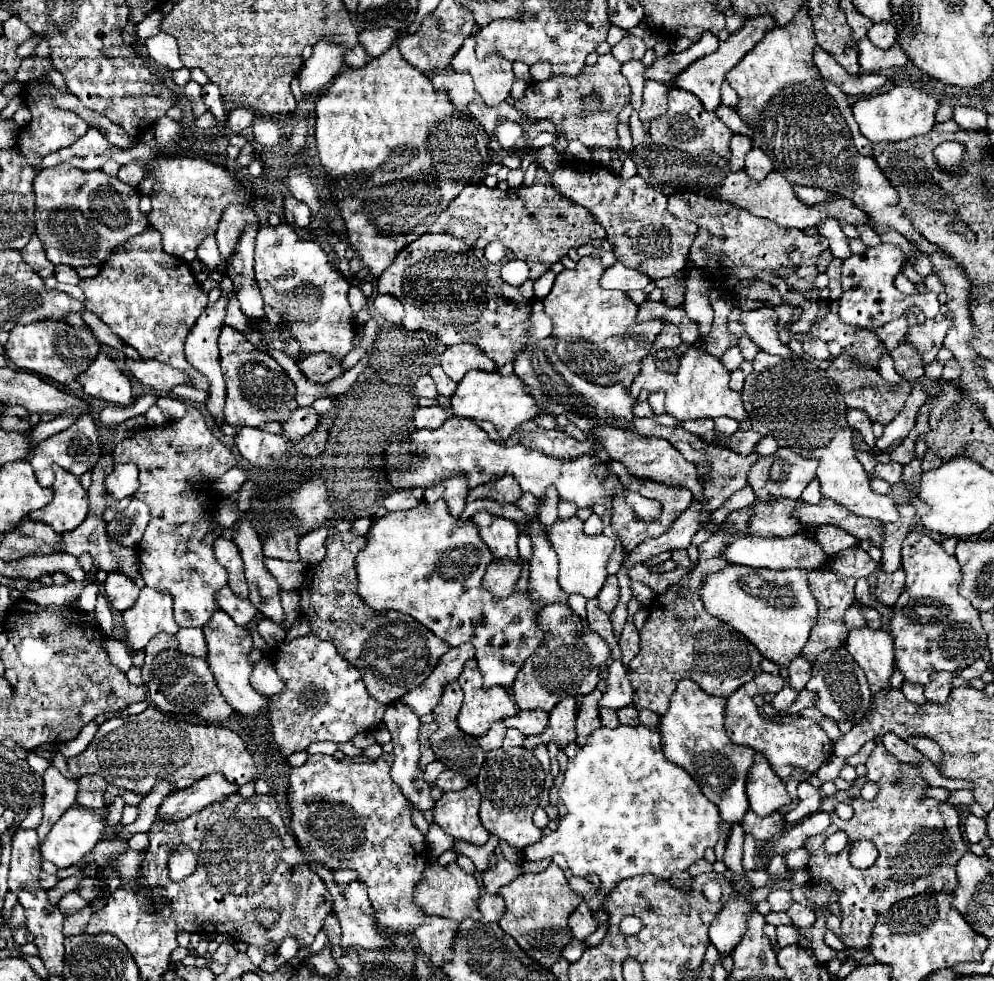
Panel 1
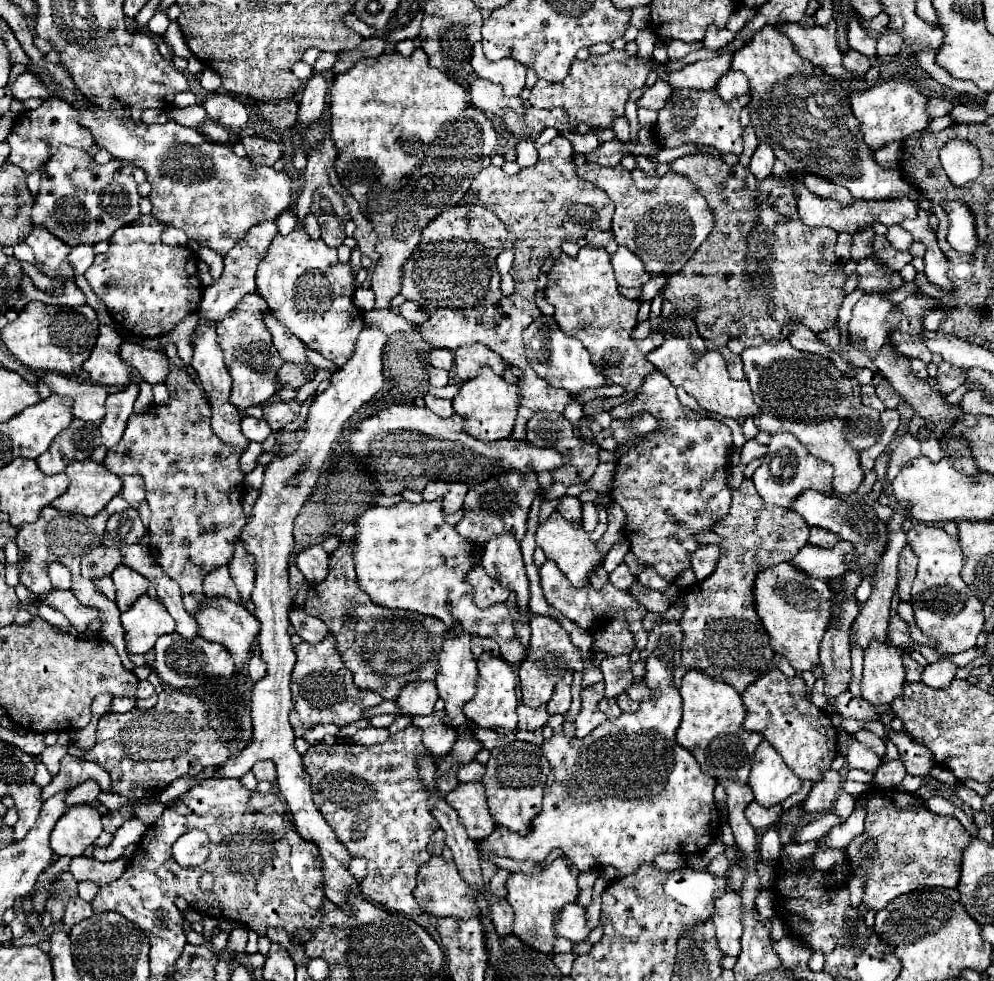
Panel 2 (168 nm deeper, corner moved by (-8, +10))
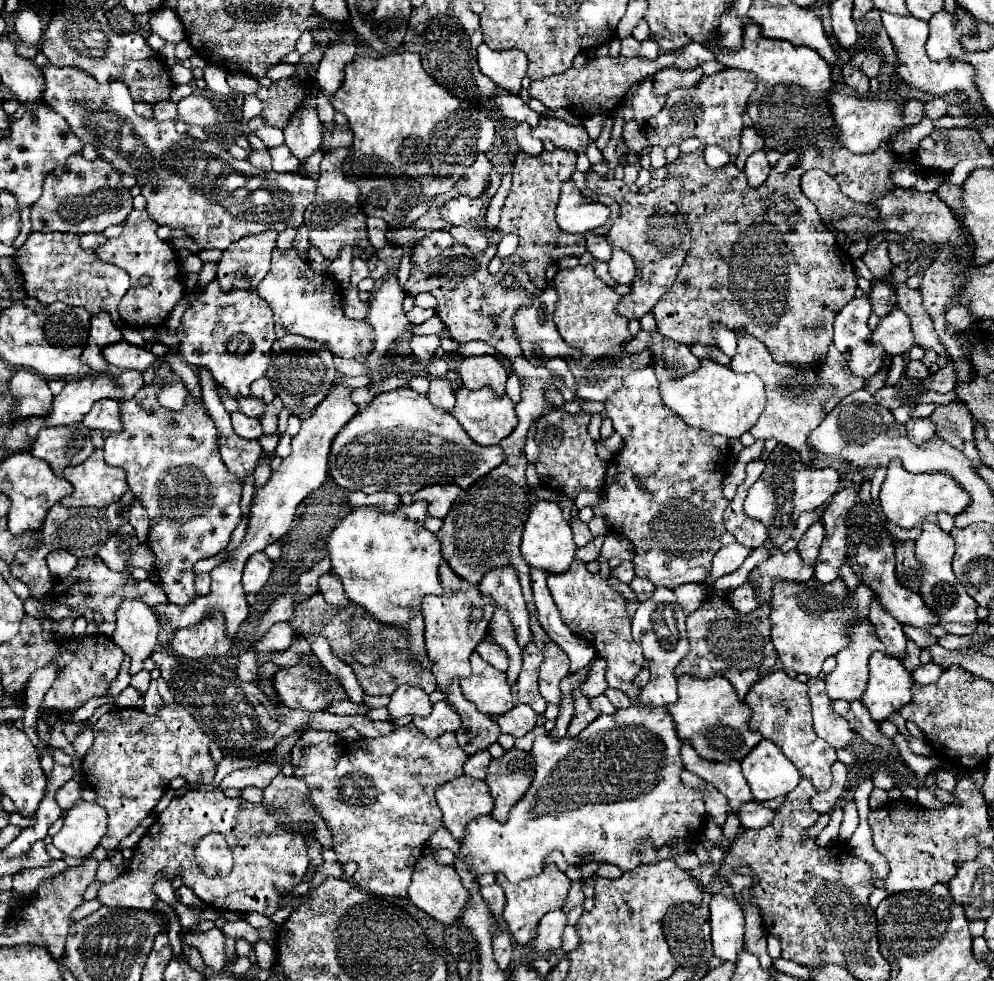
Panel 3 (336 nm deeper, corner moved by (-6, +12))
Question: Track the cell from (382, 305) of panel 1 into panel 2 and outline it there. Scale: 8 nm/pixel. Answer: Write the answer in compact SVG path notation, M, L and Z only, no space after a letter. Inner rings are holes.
M405 302L405 304L401 306L401 316L403 316L405 320L417 322L417 324L421 324L421 322L425 322L425 320L429 318L427 312L425 312L419 304L415 304L415 302Z

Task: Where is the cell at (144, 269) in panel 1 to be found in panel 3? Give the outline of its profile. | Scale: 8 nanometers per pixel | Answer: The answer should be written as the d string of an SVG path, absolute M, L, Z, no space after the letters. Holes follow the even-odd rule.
M133 210L127 216L127 220L123 222L121 236L107 240L103 246L99 246L95 250L95 254L99 256L99 260L115 264L131 276L131 288L119 304L121 320L129 328L143 330L143 328L163 326L169 318L169 312L185 296L185 284L183 284L181 268L179 268L179 256L169 242L157 238L157 224L155 224L155 220L149 218L149 214L145 210ZM141 276L149 278L147 286L141 286L141 282L139 282Z

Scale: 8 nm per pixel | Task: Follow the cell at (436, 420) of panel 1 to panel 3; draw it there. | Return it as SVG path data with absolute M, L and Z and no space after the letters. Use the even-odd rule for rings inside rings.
M441 378L431 380L431 388L427 392L427 398L431 400L431 404L435 408L443 408L447 412L451 412L453 406L455 406L455 396L451 392L449 380L441 380Z

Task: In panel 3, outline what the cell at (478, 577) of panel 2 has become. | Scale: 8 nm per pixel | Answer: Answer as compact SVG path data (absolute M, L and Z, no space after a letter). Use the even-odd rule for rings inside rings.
M443 562L443 566L439 568L439 576L445 592L443 596L425 596L421 612L425 618L425 646L431 660L431 672L437 680L439 690L447 692L455 678L459 680L471 676L469 656L479 640L483 640L487 634L487 624L493 616L495 602L491 600L491 596L479 594L477 584L461 580L455 572L451 572L447 562Z

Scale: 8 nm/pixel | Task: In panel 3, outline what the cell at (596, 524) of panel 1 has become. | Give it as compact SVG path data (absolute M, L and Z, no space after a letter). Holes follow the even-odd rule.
M595 516L589 524L589 532L597 538L597 536L605 536L605 534L609 534L609 528L607 528L607 520L599 520L599 516Z

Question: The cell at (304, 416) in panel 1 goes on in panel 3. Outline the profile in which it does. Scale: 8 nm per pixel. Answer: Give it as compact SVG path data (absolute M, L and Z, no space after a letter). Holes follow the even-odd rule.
M253 396L237 398L237 402L239 402L239 408L241 408L243 414L253 416L253 418L257 418L257 420L263 416L263 412L265 412L265 408L267 408L267 404L263 404L263 400L255 400Z

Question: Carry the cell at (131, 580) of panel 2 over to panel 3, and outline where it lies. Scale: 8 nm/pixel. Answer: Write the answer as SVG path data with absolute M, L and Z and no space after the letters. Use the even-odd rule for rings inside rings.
M83 558L77 562L75 570L67 578L57 578L51 598L73 610L73 618L61 620L61 626L59 626L59 636L65 636L65 638L73 636L73 620L77 616L83 616L85 608L99 610L103 614L105 622L115 622L117 608L119 608L121 600L141 600L149 606L167 602L165 592L161 588L157 588L151 580L139 582L129 572L115 572L115 570L107 568L107 564L103 564L103 560L99 560L99 558Z

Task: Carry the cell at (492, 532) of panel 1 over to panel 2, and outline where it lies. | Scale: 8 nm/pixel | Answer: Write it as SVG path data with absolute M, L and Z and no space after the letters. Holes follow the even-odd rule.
M505 532L503 536L491 538L485 546L481 566L485 568L489 576L497 578L501 586L517 594L517 608L519 608L521 620L525 620L531 592L529 592L529 580L525 574L525 566L523 566L521 546L513 538L513 534Z

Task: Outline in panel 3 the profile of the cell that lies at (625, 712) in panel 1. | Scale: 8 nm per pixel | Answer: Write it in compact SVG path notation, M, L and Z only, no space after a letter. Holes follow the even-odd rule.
M607 688L605 690L605 696L611 700L611 704L615 708L629 708L631 706L631 700L627 694L623 694L621 690L615 690L615 688Z

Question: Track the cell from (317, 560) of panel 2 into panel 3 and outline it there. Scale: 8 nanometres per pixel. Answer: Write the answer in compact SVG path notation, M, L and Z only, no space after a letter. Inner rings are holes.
M327 572L319 578L319 588L321 588L319 592L325 596L327 604L339 606L339 608L345 608L349 604L349 600L343 594L343 582L339 582L337 576L331 576L331 572Z

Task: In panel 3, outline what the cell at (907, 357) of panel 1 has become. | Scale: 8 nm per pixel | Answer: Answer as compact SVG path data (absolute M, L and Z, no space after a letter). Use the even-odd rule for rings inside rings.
M911 360L909 364L907 364L907 370L905 370L905 376L909 378L909 380L927 380L929 378L929 370L927 370L927 366L923 366L919 360Z

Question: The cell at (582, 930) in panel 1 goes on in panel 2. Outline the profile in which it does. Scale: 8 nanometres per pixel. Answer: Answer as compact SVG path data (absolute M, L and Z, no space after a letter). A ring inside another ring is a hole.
M567 904L553 920L553 932L561 938L571 940L573 944L583 942L589 936L587 920L585 920L585 908L579 904Z

